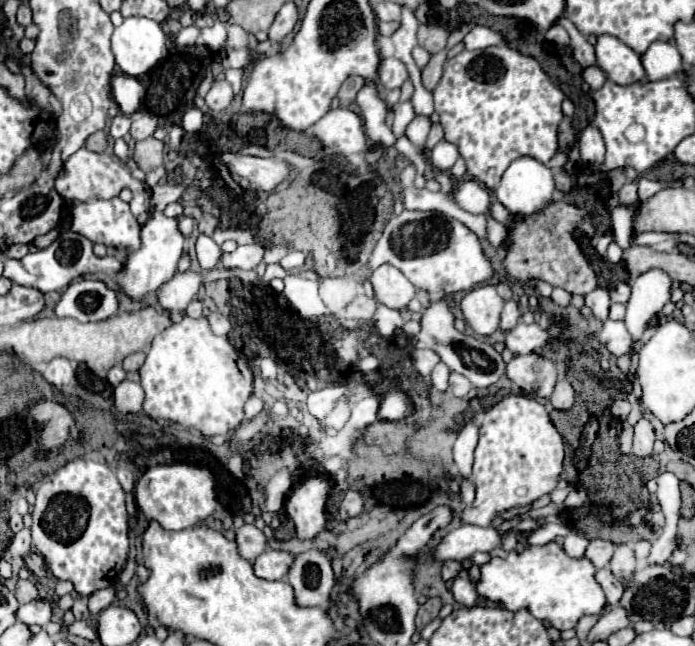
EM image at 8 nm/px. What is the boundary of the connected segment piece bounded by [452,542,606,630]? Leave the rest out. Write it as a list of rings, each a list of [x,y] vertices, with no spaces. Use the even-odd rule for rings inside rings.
[[[556,542],[544,546],[526,546],[522,550],[510,550],[506,558],[492,556],[480,566],[480,580],[472,582],[468,576],[454,578],[452,594],[456,602],[472,606],[476,596],[486,596],[506,610],[528,608],[538,620],[558,630],[576,628],[578,620],[586,614],[600,614],[606,596],[596,580],[598,568],[586,558],[570,558]]]

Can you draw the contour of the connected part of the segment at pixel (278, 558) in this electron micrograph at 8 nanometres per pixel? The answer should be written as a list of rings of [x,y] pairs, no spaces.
[[[266,550],[264,554],[260,554],[254,562],[252,562],[252,568],[254,568],[254,574],[258,578],[264,578],[264,580],[282,580],[284,574],[288,572],[290,564],[292,564],[292,554],[288,552],[280,552],[280,550]]]

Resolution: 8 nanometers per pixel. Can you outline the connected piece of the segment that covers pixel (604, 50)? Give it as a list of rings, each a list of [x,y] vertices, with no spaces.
[[[604,34],[596,42],[596,64],[608,74],[608,78],[620,86],[630,86],[646,78],[642,58],[620,42],[616,36]]]

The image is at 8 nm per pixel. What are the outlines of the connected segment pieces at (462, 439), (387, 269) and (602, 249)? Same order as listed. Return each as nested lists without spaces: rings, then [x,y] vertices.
[[[466,422],[454,444],[454,462],[460,470],[462,490],[460,496],[464,502],[474,502],[474,482],[472,482],[472,464],[474,464],[474,450],[478,446],[478,428],[474,422]]]
[[[380,266],[370,280],[374,284],[374,294],[378,302],[388,308],[406,310],[408,302],[416,296],[414,284],[400,270],[394,270],[394,266]]]
[[[612,230],[606,231],[603,235],[595,235],[591,238],[590,243],[600,256],[604,257],[609,244],[614,240]]]

